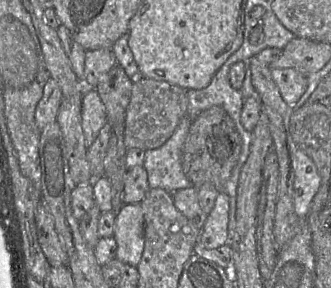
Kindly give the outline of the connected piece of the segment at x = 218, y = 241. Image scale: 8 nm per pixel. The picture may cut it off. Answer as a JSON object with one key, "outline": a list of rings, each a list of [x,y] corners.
{"outline":[[[219,191],[213,209],[207,215],[198,243],[208,249],[219,248],[229,243],[229,197]]]}

